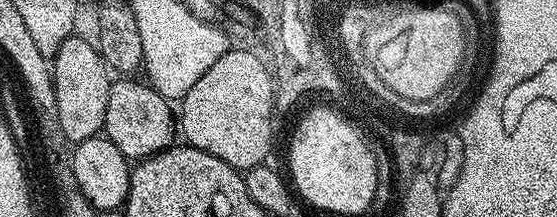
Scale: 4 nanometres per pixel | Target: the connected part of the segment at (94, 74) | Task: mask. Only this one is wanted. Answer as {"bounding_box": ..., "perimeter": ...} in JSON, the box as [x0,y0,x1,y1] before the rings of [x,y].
{"bounding_box":[50,35,110,143],"perimeter":[[[79,35],[67,37],[50,65],[57,105],[54,121],[60,124],[60,137],[69,143],[85,141],[103,130],[106,99],[110,99],[110,70],[100,58],[99,48],[89,38],[88,41]]]}

